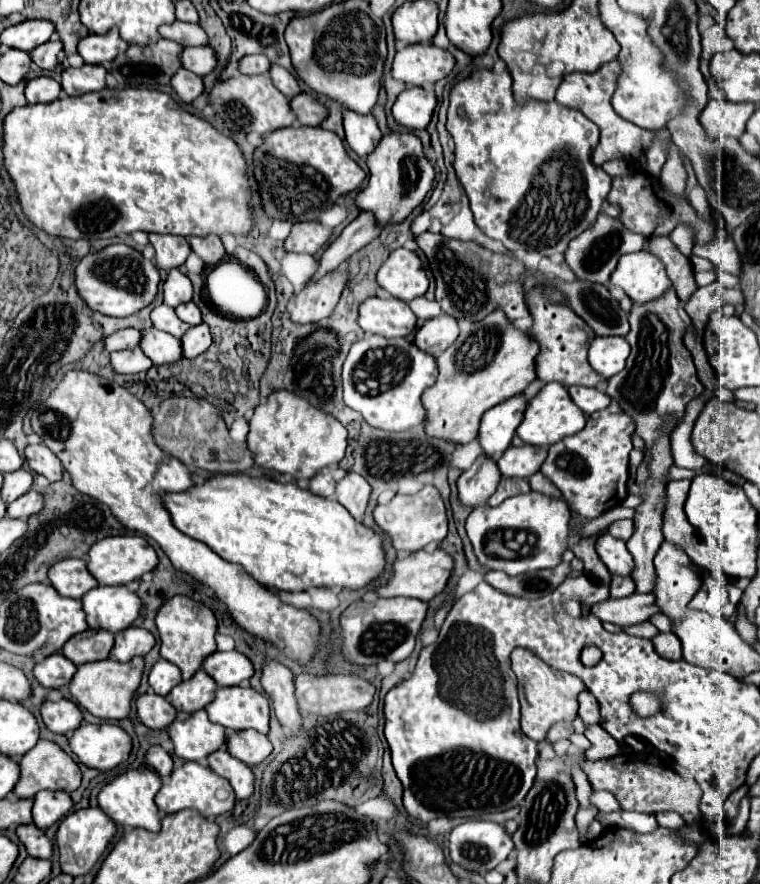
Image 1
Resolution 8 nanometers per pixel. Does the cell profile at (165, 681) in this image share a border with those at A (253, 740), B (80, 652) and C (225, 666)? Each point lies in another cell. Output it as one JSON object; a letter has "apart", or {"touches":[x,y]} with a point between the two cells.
{"A":"apart","B":"apart","C":"apart"}

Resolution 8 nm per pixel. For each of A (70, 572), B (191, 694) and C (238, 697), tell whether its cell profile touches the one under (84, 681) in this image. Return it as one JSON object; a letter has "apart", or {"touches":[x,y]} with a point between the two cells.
{"A":"apart","B":"apart","C":"apart"}

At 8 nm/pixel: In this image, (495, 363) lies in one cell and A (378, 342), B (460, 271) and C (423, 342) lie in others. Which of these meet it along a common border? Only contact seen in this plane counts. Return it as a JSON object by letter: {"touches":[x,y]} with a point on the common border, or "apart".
{"A":{"touches":[429,387]},"B":{"touches":[490,312]},"C":{"touches":[447,347]}}

